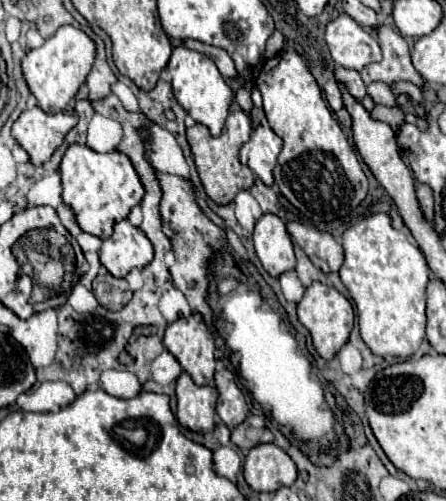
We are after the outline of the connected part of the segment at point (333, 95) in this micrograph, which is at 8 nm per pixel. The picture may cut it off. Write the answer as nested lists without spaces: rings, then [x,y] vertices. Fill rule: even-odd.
[[[335,79],[327,81],[327,85],[325,85],[325,95],[327,95],[329,107],[331,107],[333,111],[339,111],[339,109],[343,107],[343,97],[341,97],[341,91],[339,91]]]

